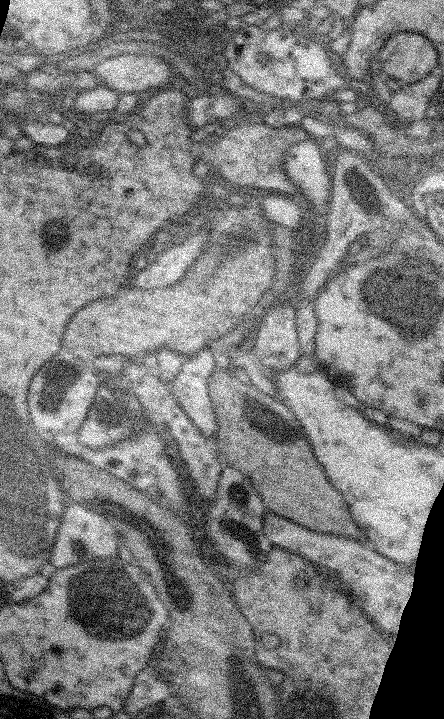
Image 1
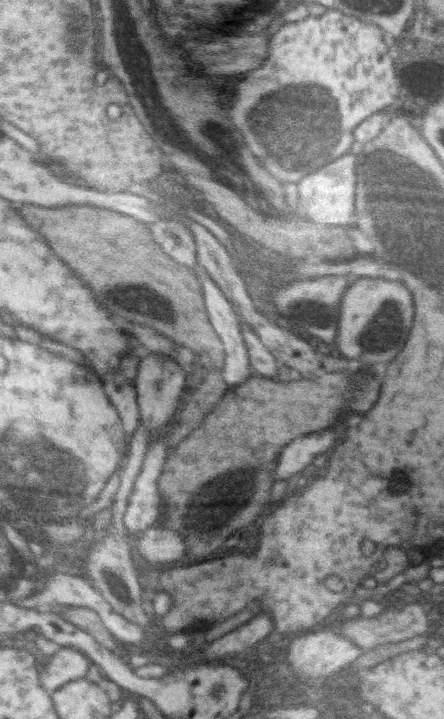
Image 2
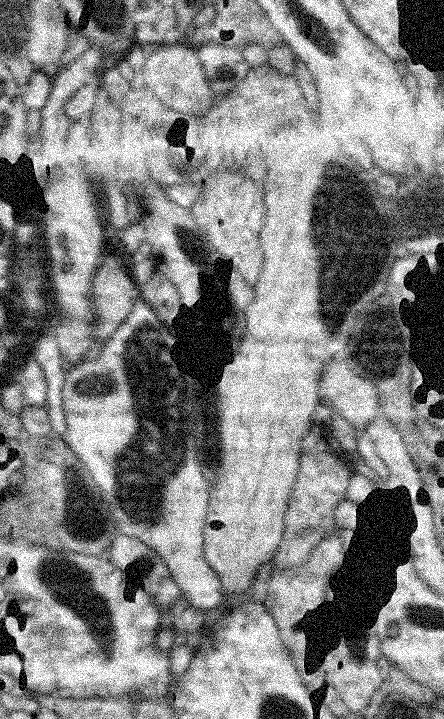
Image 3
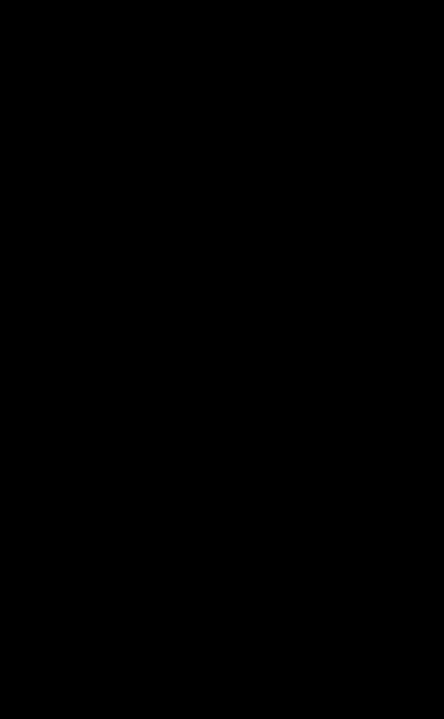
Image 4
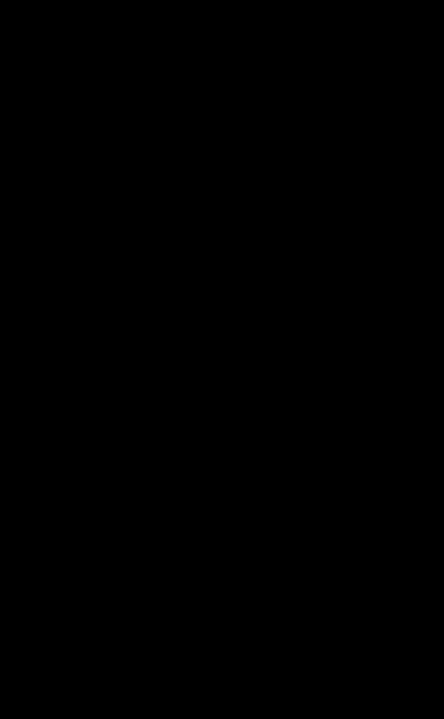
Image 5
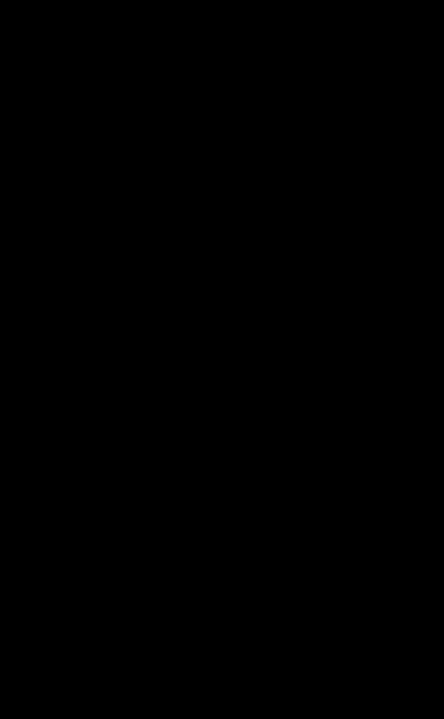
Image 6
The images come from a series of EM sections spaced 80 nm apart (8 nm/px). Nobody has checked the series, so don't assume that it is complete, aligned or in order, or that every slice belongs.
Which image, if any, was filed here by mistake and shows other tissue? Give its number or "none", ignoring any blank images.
3

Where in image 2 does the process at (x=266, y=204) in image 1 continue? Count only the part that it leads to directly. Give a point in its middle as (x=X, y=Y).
(x=158, y=546)

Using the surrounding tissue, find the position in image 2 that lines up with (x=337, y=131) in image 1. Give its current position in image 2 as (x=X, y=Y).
(x=139, y=634)

